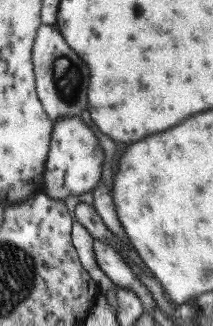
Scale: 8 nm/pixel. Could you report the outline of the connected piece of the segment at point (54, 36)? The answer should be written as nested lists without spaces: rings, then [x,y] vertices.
[[[40,24],[31,47],[31,64],[35,79],[35,92],[44,113],[52,120],[80,115],[87,102],[87,65],[64,41],[59,29],[54,25]]]

